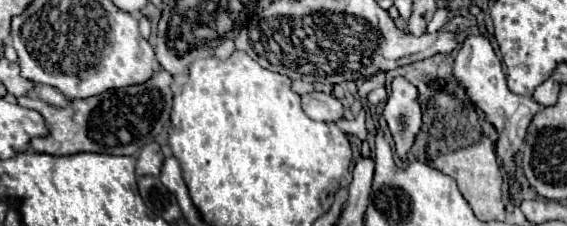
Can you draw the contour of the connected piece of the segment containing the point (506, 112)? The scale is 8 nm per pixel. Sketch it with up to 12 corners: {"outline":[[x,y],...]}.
{"outline":[[468,36],[454,60],[464,86],[498,132],[496,154],[522,192],[514,156],[532,116],[532,96],[508,90],[484,36]]}

